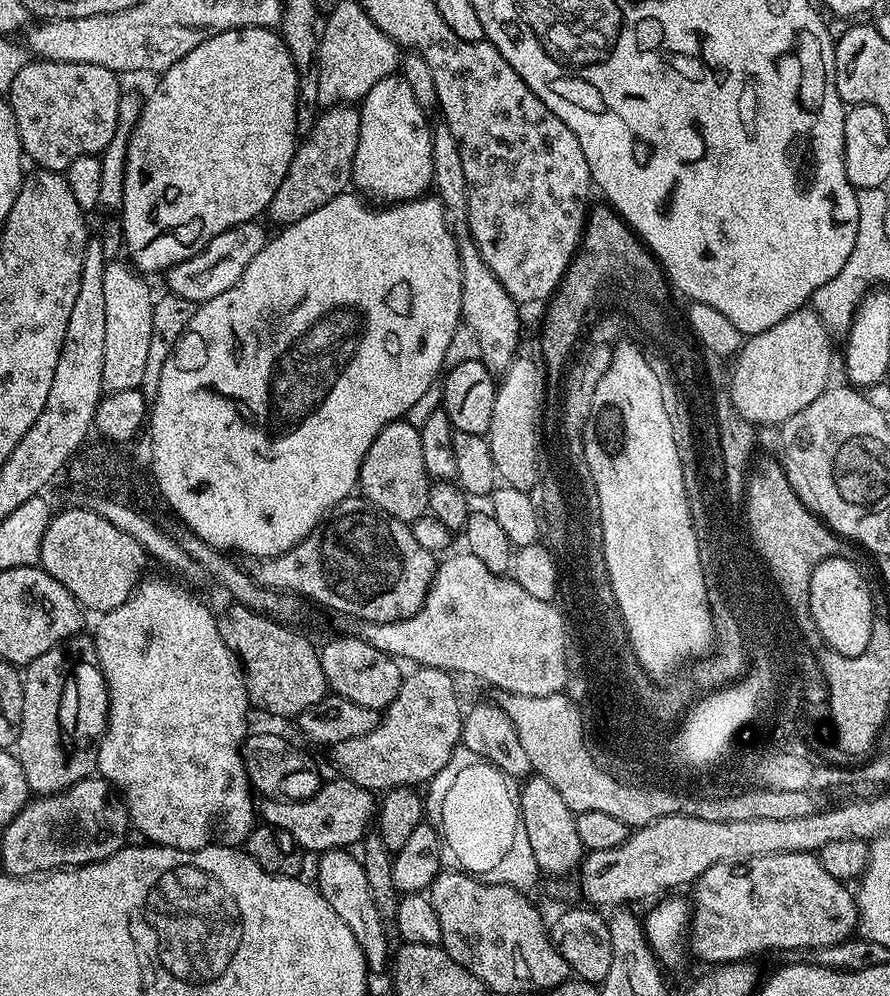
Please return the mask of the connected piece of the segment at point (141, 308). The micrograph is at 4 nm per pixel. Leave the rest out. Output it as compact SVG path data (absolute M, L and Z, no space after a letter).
M122 260L107 261L103 270L102 291L105 296L105 353L102 362L102 383L107 393L139 388L150 348L154 293L144 282L145 277Z

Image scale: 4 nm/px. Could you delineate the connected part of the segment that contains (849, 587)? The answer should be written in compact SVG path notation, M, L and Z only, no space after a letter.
M843 555L828 557L817 564L810 576L809 608L814 626L829 647L843 656L856 656L870 643L872 592L864 576Z

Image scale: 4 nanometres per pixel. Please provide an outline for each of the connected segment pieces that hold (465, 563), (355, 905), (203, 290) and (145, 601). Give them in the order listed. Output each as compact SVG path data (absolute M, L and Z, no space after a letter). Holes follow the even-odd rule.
M466 550L452 555L445 555L437 563L424 605L413 616L389 624L365 623L362 639L393 658L413 660L416 666L442 668L449 674L465 672L476 680L493 684L500 692L549 696L561 691L567 682L565 655L568 647L561 609L555 603L534 598L534 594L526 594L515 580L486 570L486 566Z
M333 850L319 853L316 864L315 887L324 895L326 902L350 926L358 946L362 946L362 954L368 963L369 973L376 974L390 964L390 948L388 952L388 936L384 933L385 925L378 914L378 906L374 906L370 894L370 882L366 880L366 870L361 864L359 855L351 856L348 850ZM384 927L384 928L383 928Z
M248 220L245 224L230 226L230 230L222 230L222 234L210 238L210 242L198 254L168 269L166 273L167 291L195 302L218 298L218 294L230 290L230 286L240 281L246 266L254 262L258 250L262 250L262 246L266 246L269 239L269 233L264 233L263 226L256 220Z
M141 579L132 597L114 610L103 613L99 617L100 625L94 631L96 653L100 659L100 669L104 681L108 684L108 728L99 737L96 749L96 766L99 775L109 784L118 789L127 809L128 818L133 829L136 828L145 836L145 841L162 848L177 848L183 852L193 852L199 848L207 848L209 844L221 846L240 846L252 833L258 820L258 808L252 805L254 789L248 782L248 775L244 769L243 746L249 735L248 691L244 685L244 673L236 655L222 642L222 634L216 625L217 613L211 612L202 601L188 592L183 592L176 584L168 580Z

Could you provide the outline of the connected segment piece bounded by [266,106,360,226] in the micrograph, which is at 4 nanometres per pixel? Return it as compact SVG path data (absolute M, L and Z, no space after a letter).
M332 106L319 113L311 134L296 145L290 170L286 178L282 178L282 186L274 190L267 219L272 219L276 226L293 224L306 218L306 214L314 214L318 206L326 206L330 198L349 191L354 170L354 150L358 148L359 125L360 110L356 106Z

